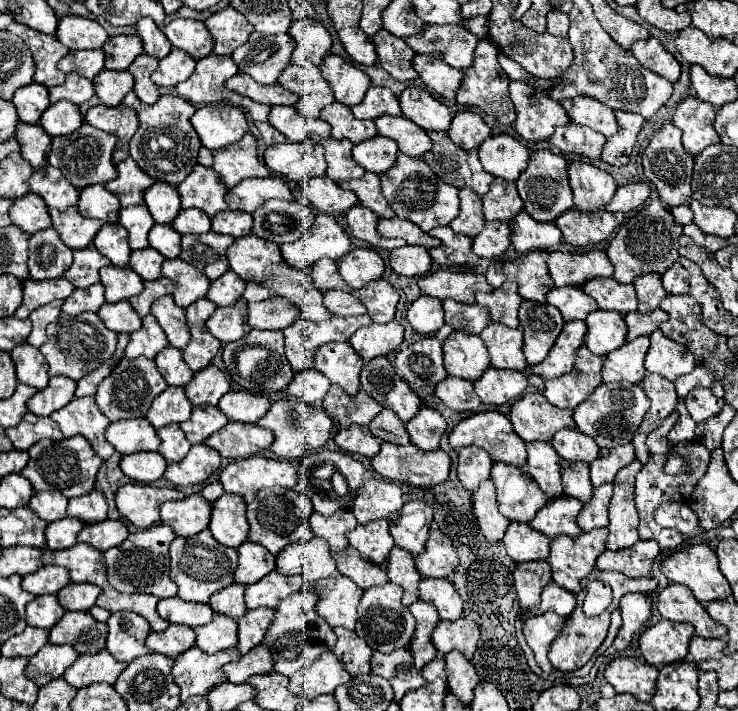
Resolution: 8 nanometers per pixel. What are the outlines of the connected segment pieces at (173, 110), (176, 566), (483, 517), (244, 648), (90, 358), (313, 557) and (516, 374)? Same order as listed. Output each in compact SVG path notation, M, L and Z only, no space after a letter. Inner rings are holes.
M129 92L123 100L123 104L131 106L137 110L139 116L139 130L131 138L131 158L139 164L143 172L147 172L151 178L159 182L169 182L169 184L179 184L185 180L185 176L195 168L197 164L197 154L201 148L201 140L197 132L193 130L189 118L197 110L191 102L183 100L181 96L161 96L153 106L143 104L135 92ZM159 136L167 136L173 140L173 148L165 150L159 144Z
M203 530L191 538L175 538L169 548L171 556L171 580L179 586L177 596L189 602L209 602L209 598L227 588L233 582L237 568L237 550L219 544L209 530Z
M483 480L479 488L473 492L473 512L477 516L479 528L487 536L487 540L501 540L509 520L499 512L497 498L495 498L495 484L493 480Z
M271 608L247 610L247 614L239 620L239 652L247 654L251 648L263 642L267 628L271 626L275 612Z
M81 312L77 316L61 314L47 326L47 342L41 346L41 352L49 362L49 376L67 376L77 382L99 364L107 362L115 352L115 344L117 334L107 330L95 312Z
M311 538L307 542L295 542L277 554L277 572L293 576L299 574L307 582L329 578L337 572L337 562L331 556L331 548L323 538Z
M487 368L479 380L475 380L475 392L485 404L501 406L517 400L527 388L527 374L519 370L495 370Z

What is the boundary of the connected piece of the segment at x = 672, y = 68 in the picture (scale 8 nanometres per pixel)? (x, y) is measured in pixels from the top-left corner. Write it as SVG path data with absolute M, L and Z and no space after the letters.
M657 38L635 40L631 46L633 56L651 72L667 78L669 82L677 82L681 76L681 64L665 50L665 46Z

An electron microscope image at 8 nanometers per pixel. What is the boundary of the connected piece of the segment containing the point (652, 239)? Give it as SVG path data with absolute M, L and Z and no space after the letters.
M659 198L639 206L627 222L619 228L617 236L609 242L607 256L615 268L613 278L619 282L633 282L637 276L647 272L663 274L673 262L679 260L679 236L683 234L681 226L675 224L671 212L663 206Z

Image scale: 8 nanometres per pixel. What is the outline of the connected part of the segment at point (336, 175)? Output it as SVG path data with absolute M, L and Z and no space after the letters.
M315 138L315 142L319 142L325 150L325 160L327 160L327 176L331 180L335 180L337 184L359 178L365 174L365 168L361 168L353 156L351 156L351 148L353 142L349 140L335 140L335 138Z

